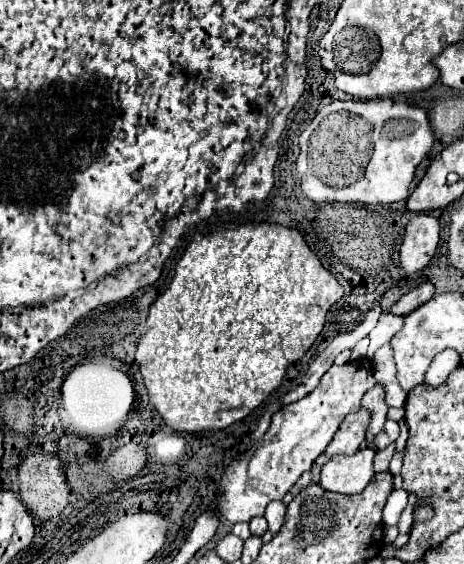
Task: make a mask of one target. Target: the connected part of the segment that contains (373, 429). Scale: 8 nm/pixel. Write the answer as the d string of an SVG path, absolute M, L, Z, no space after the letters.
M375 385L371 391L367 391L367 395L361 399L361 405L363 409L367 409L371 413L371 421L369 421L369 427L367 427L367 433L365 433L365 441L367 441L367 447L375 451L375 445L373 445L373 439L375 435L383 429L385 421L387 421L387 403L385 403L385 393L379 385Z

